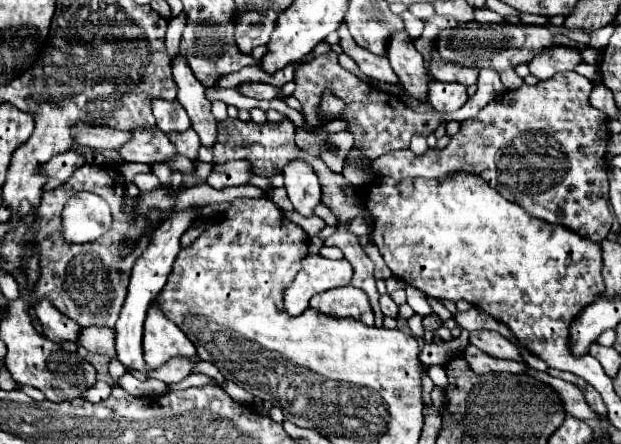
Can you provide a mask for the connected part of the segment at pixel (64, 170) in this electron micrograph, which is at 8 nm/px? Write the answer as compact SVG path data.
M63 152L53 156L49 162L39 166L39 172L43 172L47 178L57 178L61 184L65 184L71 174L77 170L77 166L83 164L83 156L77 152Z

